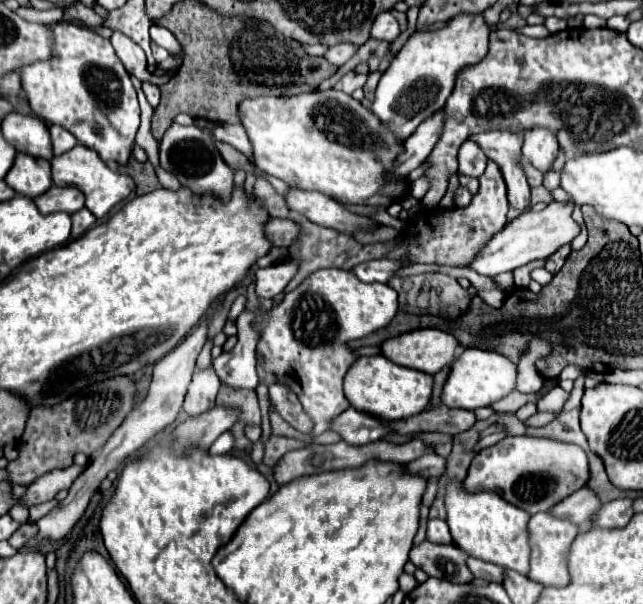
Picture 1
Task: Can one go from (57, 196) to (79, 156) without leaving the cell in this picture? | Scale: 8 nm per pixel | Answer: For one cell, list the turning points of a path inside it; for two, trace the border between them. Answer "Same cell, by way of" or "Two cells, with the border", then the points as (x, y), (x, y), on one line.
Two cells, with the border (53, 184), (62, 187), (72, 186), (80, 189), (80, 191), (82, 191), (82, 193), (84, 193), (85, 195), (85, 208)

